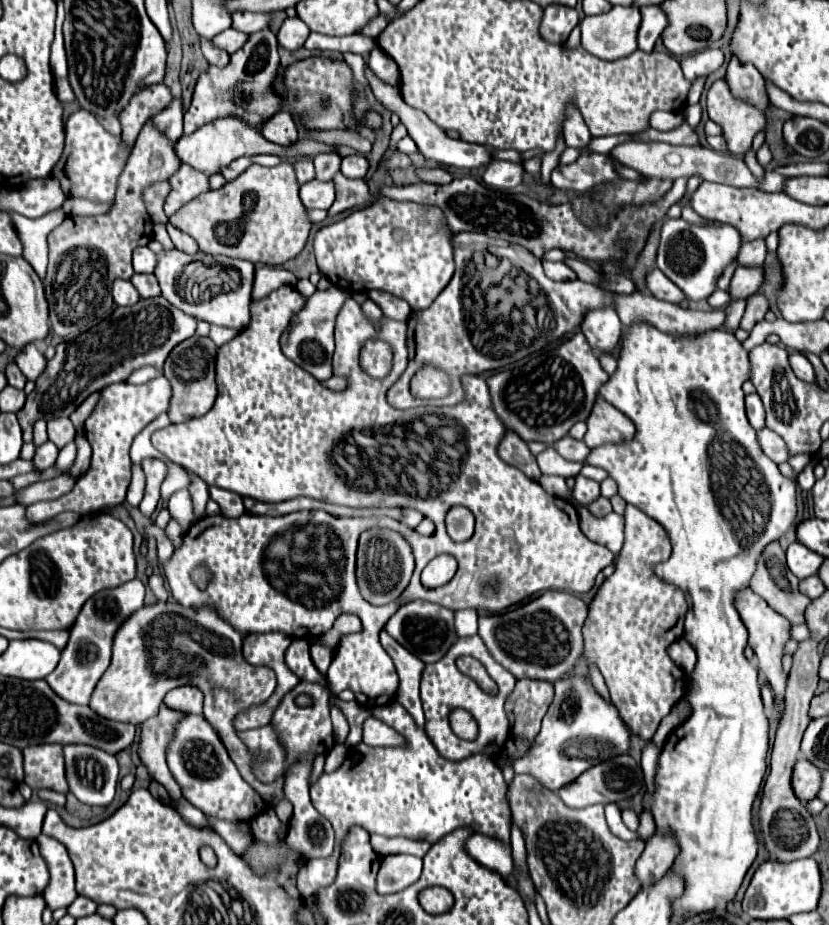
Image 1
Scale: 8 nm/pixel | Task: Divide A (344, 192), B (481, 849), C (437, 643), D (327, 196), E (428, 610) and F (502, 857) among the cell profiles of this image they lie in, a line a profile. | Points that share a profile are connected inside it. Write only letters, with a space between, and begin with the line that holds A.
A
B F
C E
D

